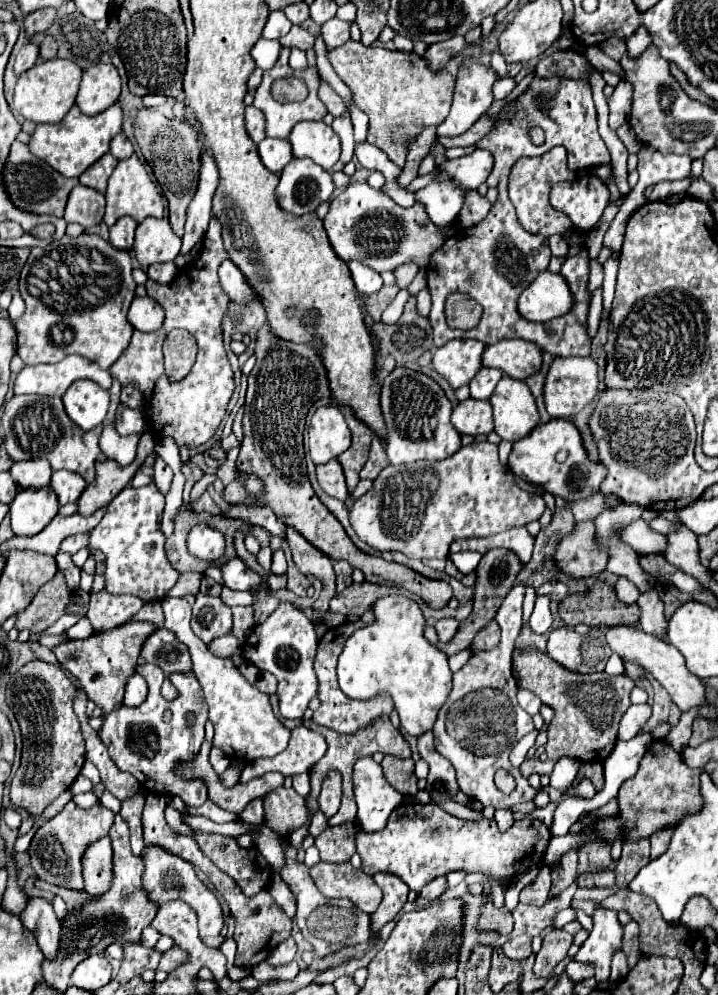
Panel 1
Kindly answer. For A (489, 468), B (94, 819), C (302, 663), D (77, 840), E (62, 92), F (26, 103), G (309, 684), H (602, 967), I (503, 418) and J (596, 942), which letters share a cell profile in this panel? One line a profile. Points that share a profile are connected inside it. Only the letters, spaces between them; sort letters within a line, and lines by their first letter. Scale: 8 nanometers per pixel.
A
B D
C G
E F
H J
I

